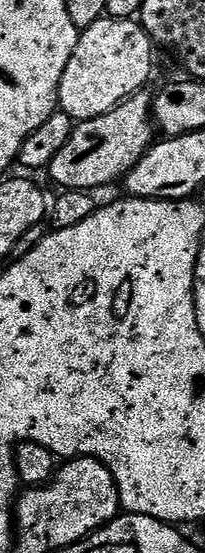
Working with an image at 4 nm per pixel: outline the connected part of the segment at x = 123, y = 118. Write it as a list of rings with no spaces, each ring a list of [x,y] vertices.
[[[142,90],[129,96],[107,114],[94,120],[80,121],[74,127],[67,146],[55,154],[49,163],[47,175],[58,184],[58,189],[83,188],[98,190],[108,184],[124,181],[129,171],[136,166],[139,158],[148,152],[154,143],[155,121],[153,118],[153,96]]]

